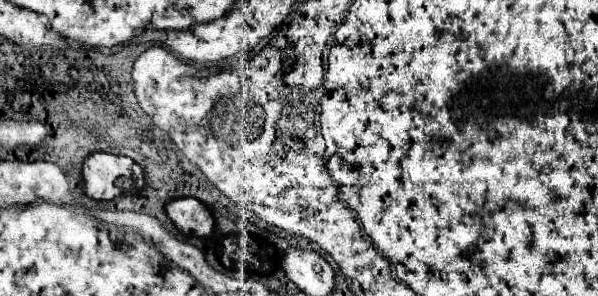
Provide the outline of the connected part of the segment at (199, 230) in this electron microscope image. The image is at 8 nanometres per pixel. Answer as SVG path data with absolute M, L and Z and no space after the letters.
M193 197L185 199L175 199L169 201L165 207L169 219L173 225L183 233L183 235L193 235L193 237L211 237L213 235L213 215L201 201Z

